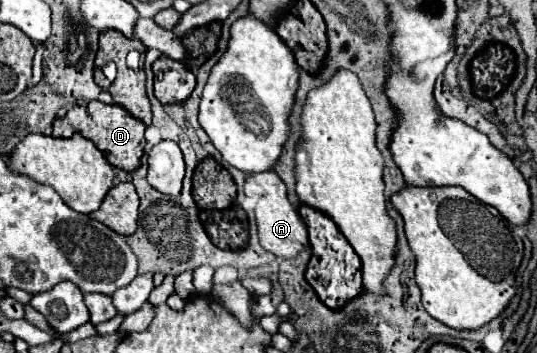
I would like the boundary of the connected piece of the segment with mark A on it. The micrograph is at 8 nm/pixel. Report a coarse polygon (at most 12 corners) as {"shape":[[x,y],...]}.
{"shape":[[275,171],[251,173],[261,247],[295,257],[307,227]]}

